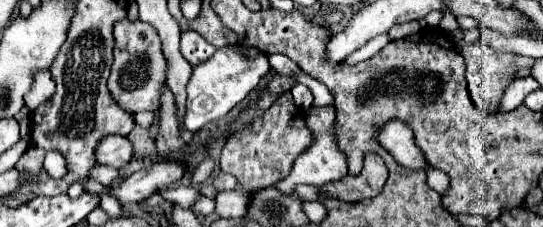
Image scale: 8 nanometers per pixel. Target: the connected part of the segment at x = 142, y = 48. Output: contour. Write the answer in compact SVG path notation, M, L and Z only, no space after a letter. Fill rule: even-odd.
M126 18L120 20L114 26L114 38L116 38L116 48L114 48L114 64L112 64L112 74L108 78L108 90L116 104L122 110L128 110L130 114L136 114L140 110L158 110L160 102L160 90L166 82L166 60L160 50L160 38L156 30L146 24L146 22L128 22Z

